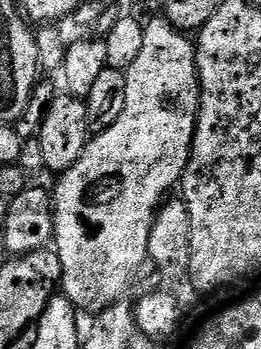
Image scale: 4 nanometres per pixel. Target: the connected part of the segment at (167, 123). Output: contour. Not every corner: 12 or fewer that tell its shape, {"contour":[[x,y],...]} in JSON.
{"contour":[[144,24],[121,112],[57,183],[60,290],[126,298],[182,182],[201,81]]}

